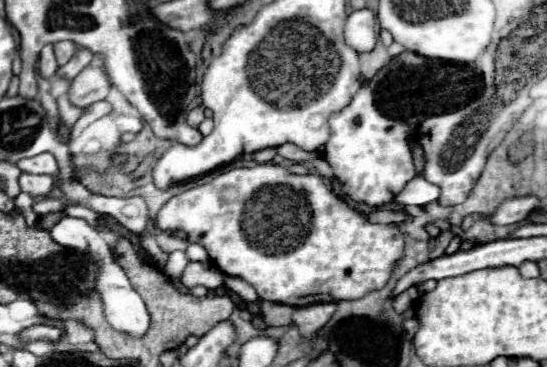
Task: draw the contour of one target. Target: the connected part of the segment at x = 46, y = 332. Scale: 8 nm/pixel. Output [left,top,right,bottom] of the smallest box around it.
[17,324,63,342]

